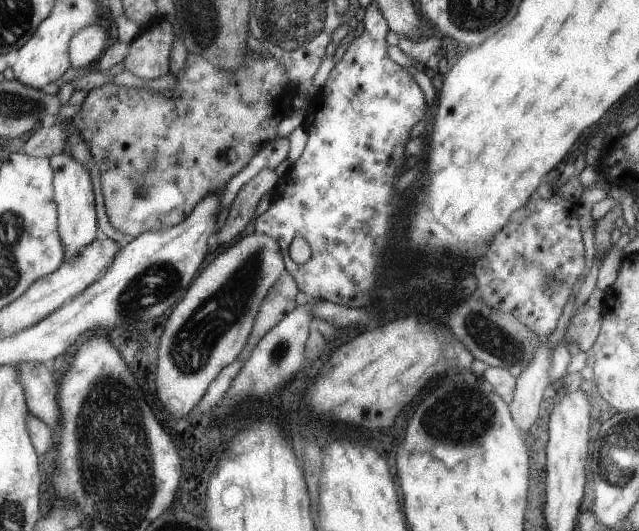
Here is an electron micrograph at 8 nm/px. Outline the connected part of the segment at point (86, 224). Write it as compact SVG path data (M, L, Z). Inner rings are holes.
M52 154L50 162L57 171L56 194L61 221L62 240L66 243L66 262L78 258L78 254L85 252L87 247L97 240L96 208L94 207L94 190L92 190L92 176L84 164L74 159L72 154Z

